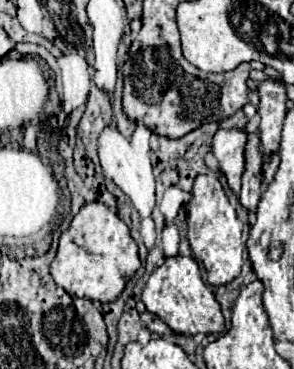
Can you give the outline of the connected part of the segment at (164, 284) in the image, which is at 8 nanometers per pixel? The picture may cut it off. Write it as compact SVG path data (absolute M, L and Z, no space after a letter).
M186 256L166 258L166 262L150 274L142 290L142 302L146 304L146 310L150 314L166 322L170 330L176 334L194 336L224 332L224 316L220 312L220 304L216 302L212 290L202 282L200 268L194 258Z

